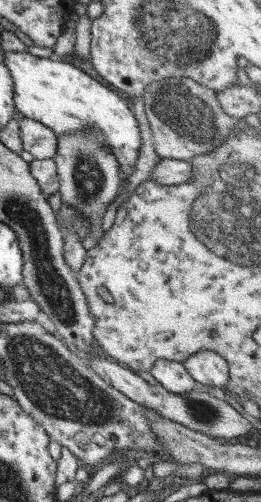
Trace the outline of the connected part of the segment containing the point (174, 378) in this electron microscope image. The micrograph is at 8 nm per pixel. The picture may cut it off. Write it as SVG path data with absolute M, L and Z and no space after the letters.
M158 359L149 373L159 386L172 394L186 394L194 390L195 381L180 362Z

